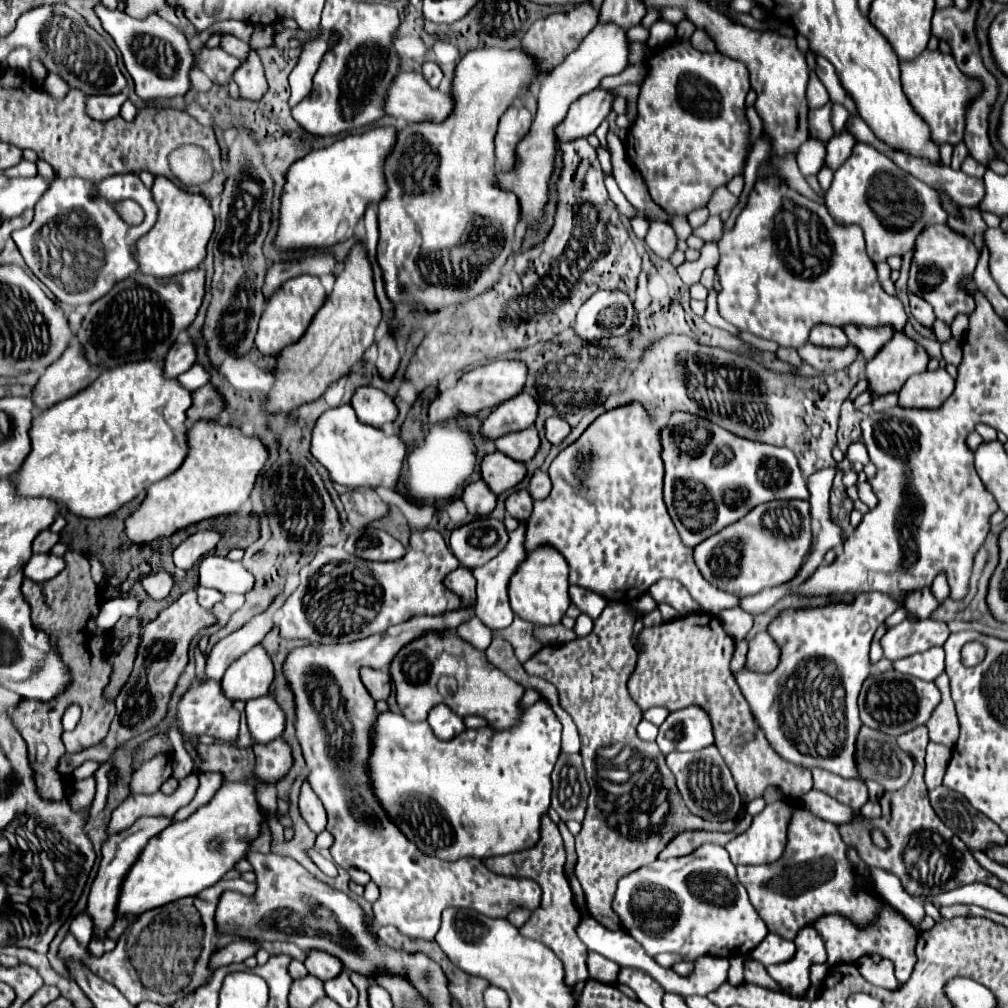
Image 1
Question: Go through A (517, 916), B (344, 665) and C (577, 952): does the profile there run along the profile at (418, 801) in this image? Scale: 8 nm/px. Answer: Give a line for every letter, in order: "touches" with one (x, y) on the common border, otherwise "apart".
A: apart
B: touches (394, 821)
C: touches (522, 849)

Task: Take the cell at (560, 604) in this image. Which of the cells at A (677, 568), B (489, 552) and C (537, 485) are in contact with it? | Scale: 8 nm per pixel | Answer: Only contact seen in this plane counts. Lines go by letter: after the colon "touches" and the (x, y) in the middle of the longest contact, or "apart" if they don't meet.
A: touches (559, 553)
B: apart
C: apart

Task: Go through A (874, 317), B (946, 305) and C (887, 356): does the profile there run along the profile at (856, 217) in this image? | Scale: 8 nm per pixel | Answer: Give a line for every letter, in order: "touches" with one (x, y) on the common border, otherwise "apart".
A: touches (850, 225)
B: touches (923, 230)
C: apart

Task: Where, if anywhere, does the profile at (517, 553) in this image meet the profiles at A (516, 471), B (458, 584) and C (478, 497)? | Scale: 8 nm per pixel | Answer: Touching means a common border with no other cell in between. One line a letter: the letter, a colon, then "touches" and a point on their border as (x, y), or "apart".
A: apart
B: touches (475, 588)
C: apart

